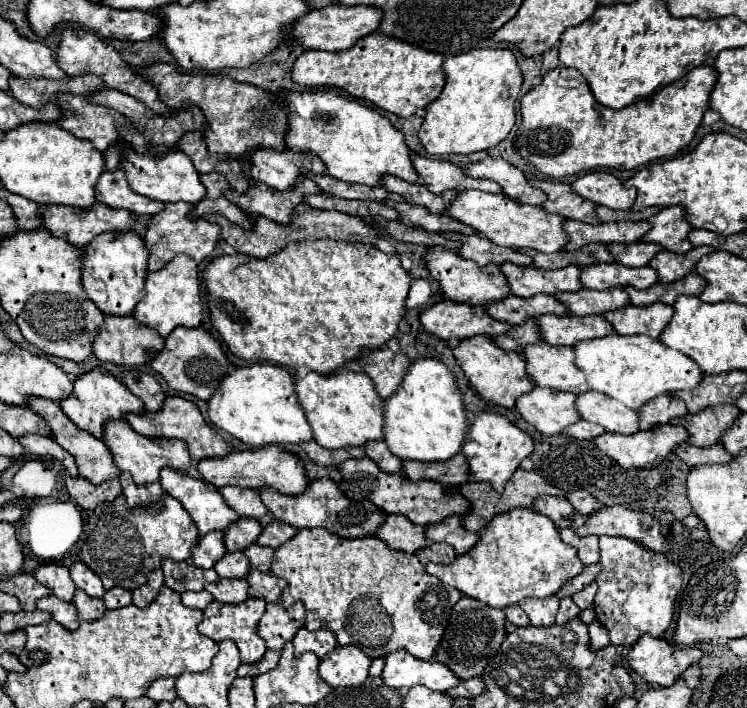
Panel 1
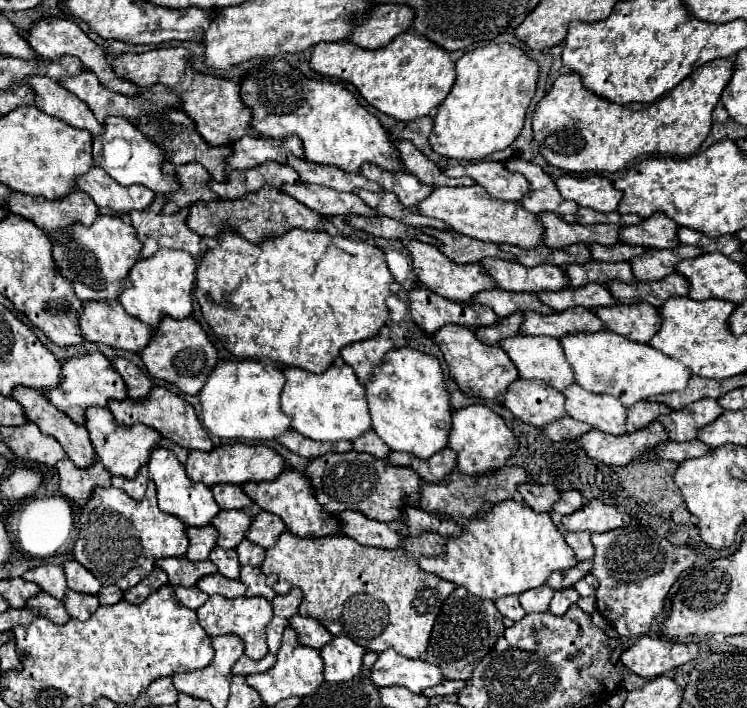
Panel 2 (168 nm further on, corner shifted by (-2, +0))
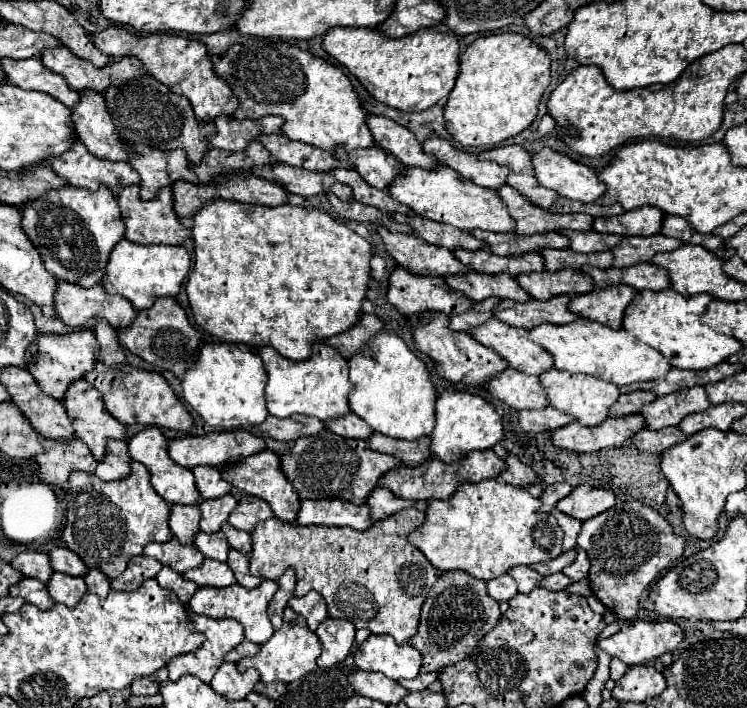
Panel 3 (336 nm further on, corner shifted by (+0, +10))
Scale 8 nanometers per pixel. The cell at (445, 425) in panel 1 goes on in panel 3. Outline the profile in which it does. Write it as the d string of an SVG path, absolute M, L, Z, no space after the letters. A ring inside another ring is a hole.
M388 331L374 335L374 339L370 339L360 353L348 359L348 365L350 381L354 383L354 389L348 395L350 409L376 433L408 441L432 433L436 419L436 387L426 363L418 359L398 335Z

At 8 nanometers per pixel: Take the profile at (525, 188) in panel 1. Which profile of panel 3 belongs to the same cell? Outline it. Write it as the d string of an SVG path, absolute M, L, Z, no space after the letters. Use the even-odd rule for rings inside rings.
M428 137L424 141L424 151L432 157L436 157L442 165L458 171L462 177L474 181L476 185L488 187L488 189L500 189L506 185L506 177L510 173L508 167L492 163L492 161L482 161L474 153L466 153L462 149L456 149L444 139L438 137Z

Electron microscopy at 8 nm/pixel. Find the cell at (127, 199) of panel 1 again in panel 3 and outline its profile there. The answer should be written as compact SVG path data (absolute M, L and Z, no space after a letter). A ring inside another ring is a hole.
M76 141L70 153L64 153L62 157L58 157L58 161L50 161L50 165L72 187L96 191L100 187L112 189L140 185L140 177L130 163L104 161L86 155L90 155L88 149L80 141Z

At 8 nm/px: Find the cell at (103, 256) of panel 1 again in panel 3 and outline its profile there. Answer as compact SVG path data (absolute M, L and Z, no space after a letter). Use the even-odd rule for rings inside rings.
M64 187L60 191L50 191L30 205L22 205L20 211L24 231L40 251L46 269L54 277L80 287L92 287L102 281L110 251L126 233L118 201L108 189L90 193L88 189Z

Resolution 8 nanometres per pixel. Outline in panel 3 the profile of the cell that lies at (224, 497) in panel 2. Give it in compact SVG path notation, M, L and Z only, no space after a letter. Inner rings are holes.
M198 467L192 473L194 473L194 479L196 479L198 491L202 493L204 499L218 499L218 497L224 497L232 491L232 485L222 479L222 473L218 469Z

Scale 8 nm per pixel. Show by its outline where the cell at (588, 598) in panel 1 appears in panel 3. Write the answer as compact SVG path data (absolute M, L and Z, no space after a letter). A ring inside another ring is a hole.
M578 549L576 561L574 561L572 565L568 565L568 567L564 569L564 573L566 573L572 581L582 581L582 579L588 577L588 571L590 571L590 561L588 561L586 553L584 553L582 549Z

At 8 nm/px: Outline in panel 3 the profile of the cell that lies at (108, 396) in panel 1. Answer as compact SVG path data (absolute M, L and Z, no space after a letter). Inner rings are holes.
M76 331L70 335L38 335L38 339L30 345L28 349L28 371L36 379L36 383L42 387L42 391L58 401L64 401L64 395L68 387L84 379L86 373L90 373L98 361L96 357L98 351L98 339L92 331Z

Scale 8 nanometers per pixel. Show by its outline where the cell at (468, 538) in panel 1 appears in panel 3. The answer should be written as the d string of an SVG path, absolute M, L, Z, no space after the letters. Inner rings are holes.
M384 487L374 489L374 493L370 493L370 497L368 497L368 503L370 503L370 511L374 513L374 521L388 519L388 517L392 517L398 511L408 509L408 507L416 507L416 509L422 509L422 511L428 509L428 501L400 499L390 489L384 489Z

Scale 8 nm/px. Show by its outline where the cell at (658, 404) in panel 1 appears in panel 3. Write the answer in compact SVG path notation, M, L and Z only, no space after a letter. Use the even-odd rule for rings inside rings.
M632 391L632 393L622 393L620 399L610 407L610 417L626 417L640 413L640 409L646 403L652 403L656 395L652 391Z

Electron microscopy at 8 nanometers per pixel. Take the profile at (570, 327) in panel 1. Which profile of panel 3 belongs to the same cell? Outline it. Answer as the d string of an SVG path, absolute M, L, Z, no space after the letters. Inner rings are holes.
M558 295L548 301L536 301L530 303L518 303L518 301L502 301L494 307L494 317L512 325L512 327L524 327L534 329L542 323L572 323L580 315L570 311L570 297Z

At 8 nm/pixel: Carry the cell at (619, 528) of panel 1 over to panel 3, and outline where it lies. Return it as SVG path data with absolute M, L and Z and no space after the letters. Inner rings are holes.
M578 485L566 499L558 501L556 509L576 517L580 521L592 519L598 513L608 511L616 505L616 495L610 489L596 489L592 485Z

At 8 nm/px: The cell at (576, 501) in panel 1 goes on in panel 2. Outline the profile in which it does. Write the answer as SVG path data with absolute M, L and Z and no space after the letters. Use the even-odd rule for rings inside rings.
M564 491L564 493L560 493L560 499L552 505L554 513L560 513L560 515L570 515L570 513L578 511L580 507L582 507L580 491Z

